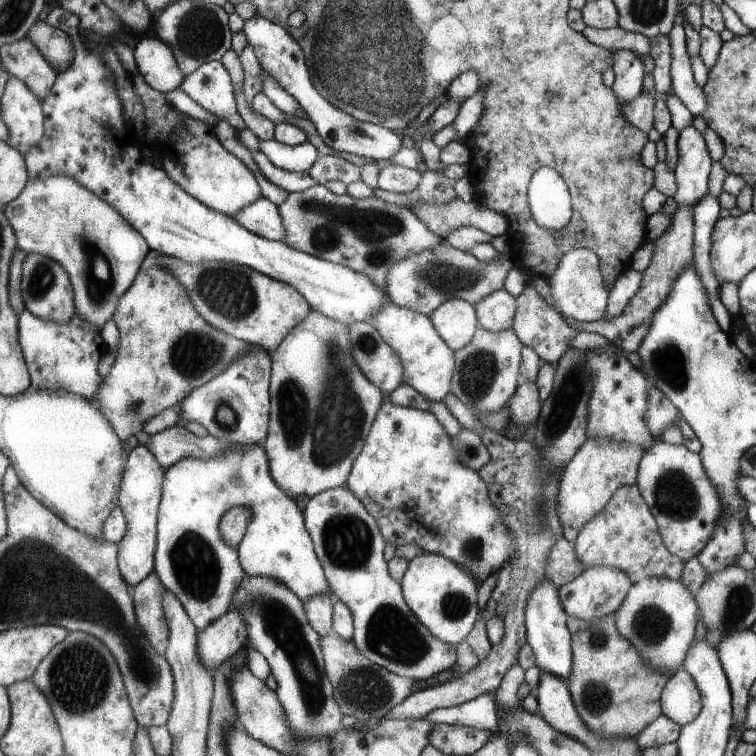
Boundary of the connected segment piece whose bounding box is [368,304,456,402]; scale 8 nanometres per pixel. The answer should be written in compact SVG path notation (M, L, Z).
M385 305L368 322L381 333L382 338L395 351L404 363L403 383L417 390L430 402L442 401L452 392L452 378L456 372L456 354L436 331L429 315L405 309L398 305Z

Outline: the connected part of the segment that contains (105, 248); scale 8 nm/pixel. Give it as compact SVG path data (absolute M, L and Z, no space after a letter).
M58 175L29 182L27 189L6 208L19 238L19 246L29 253L40 253L61 262L74 281L77 312L91 325L103 329L114 320L122 297L129 292L145 258L149 243L141 231L132 226L109 202L74 177Z

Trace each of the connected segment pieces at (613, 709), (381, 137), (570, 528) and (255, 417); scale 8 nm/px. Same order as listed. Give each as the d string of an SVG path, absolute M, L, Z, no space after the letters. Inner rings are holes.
M615 616L590 620L593 623L580 632L572 632L573 668L568 678L573 701L581 719L594 733L604 737L635 738L661 711L661 693L670 673L652 669L637 647L617 629Z
M256 14L245 22L242 31L252 45L260 66L274 80L277 80L281 87L297 98L298 102L301 102L308 118L317 127L318 134L328 146L338 152L351 152L367 159L370 158L370 160L379 161L389 159L400 147L409 144L399 132L359 121L322 98L310 80L310 71L302 47L286 32L285 28L282 28L282 25Z
M587 438L572 461L564 468L557 494L558 516L563 536L575 542L582 529L609 504L622 485L636 485L637 472L645 450L640 445L600 443Z
M255 346L242 357L229 365L224 373L212 381L194 389L181 404L181 420L176 424L186 426L194 420L208 430L213 437L238 445L258 445L269 434L272 395L269 386L272 382L272 358L264 349Z

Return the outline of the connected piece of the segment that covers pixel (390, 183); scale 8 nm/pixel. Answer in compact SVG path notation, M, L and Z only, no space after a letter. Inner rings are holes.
M390 164L380 170L377 180L378 190L391 193L409 193L422 182L422 174L417 169L409 169Z

